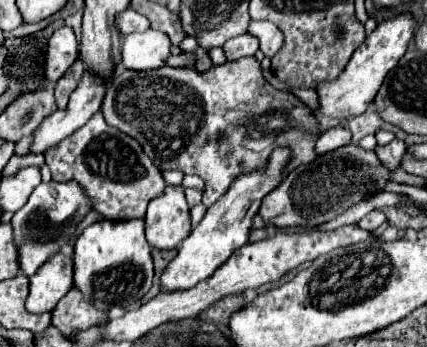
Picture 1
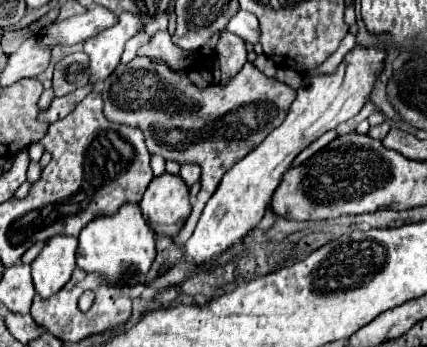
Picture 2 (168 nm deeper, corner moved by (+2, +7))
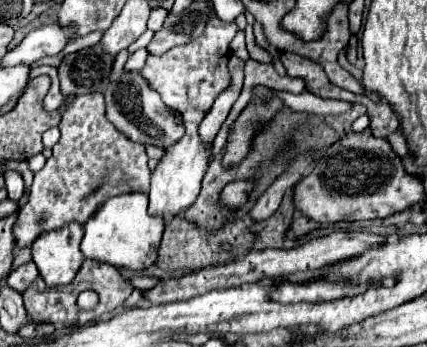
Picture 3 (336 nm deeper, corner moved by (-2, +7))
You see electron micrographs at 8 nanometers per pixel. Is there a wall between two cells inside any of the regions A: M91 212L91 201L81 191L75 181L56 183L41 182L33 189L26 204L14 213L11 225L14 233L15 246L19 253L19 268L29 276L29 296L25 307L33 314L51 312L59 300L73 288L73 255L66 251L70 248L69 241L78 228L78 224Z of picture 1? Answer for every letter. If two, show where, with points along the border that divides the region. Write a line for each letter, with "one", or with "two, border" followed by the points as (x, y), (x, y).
A: two, border (66, 251), (61, 250), (54, 253), (29, 277)

